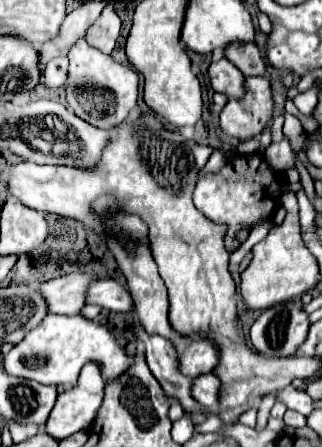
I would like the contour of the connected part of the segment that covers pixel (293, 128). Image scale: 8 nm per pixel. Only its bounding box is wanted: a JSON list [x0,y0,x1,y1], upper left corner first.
[284,113,304,153]

